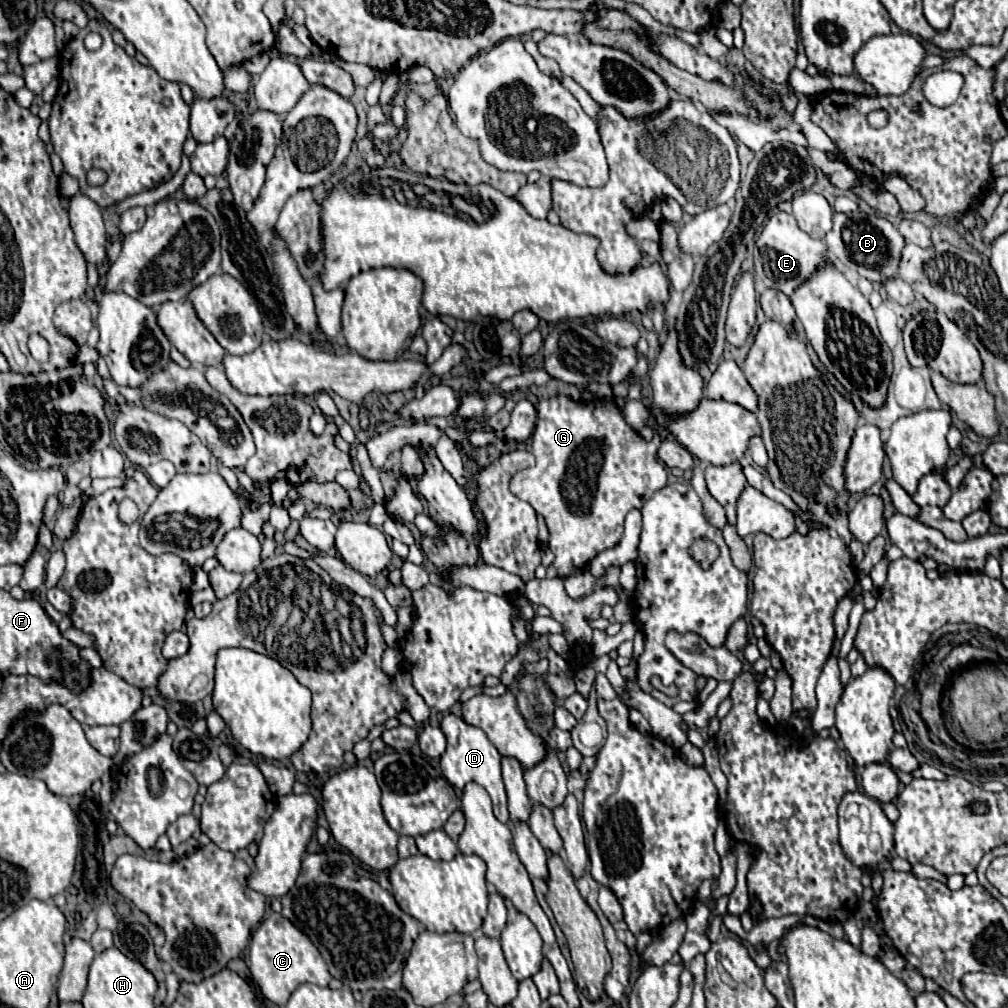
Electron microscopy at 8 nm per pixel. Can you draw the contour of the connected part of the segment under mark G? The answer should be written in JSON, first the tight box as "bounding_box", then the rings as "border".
{"bounding_box":[510,395,666,577],"border":[[[558,395],[558,397],[552,397],[552,399],[540,399],[540,407],[538,409],[538,421],[536,421],[536,429],[532,433],[532,453],[536,457],[536,465],[530,467],[530,469],[522,469],[518,471],[512,481],[510,481],[510,491],[522,499],[522,501],[528,501],[536,513],[540,513],[544,519],[546,519],[546,525],[548,525],[548,531],[550,531],[550,551],[556,555],[554,559],[554,567],[558,569],[558,577],[568,577],[576,571],[580,571],[588,561],[592,561],[598,553],[602,553],[604,549],[612,549],[618,545],[618,541],[622,539],[622,533],[624,533],[624,517],[628,515],[628,511],[632,509],[640,509],[644,505],[644,501],[648,501],[648,497],[652,497],[656,491],[660,491],[664,485],[666,485],[666,469],[664,465],[658,461],[656,457],[656,451],[658,451],[658,445],[660,445],[660,435],[654,433],[654,439],[652,441],[644,441],[634,429],[630,429],[622,417],[622,411],[618,409],[618,405],[612,401],[612,399],[594,399],[590,403],[576,403],[574,399],[570,397],[564,397],[564,395]]]}

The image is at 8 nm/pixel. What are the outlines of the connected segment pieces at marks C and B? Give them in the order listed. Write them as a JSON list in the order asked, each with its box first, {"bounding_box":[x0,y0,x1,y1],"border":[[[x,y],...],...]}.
[{"bounding_box":[248,913,332,1007],"border":[[[270,913],[266,919],[262,919],[260,927],[252,933],[248,967],[262,995],[280,1007],[288,1003],[288,997],[298,985],[316,983],[320,987],[326,987],[328,981],[332,979],[324,959],[320,957],[320,951],[312,945],[312,941],[300,929],[296,929],[280,913]]]},{"bounding_box":[824,211,904,283],"border":[[[864,211],[856,215],[844,215],[836,213],[832,215],[832,229],[824,237],[830,253],[836,257],[836,261],[850,271],[856,271],[860,277],[876,283],[886,283],[888,279],[894,279],[898,275],[900,265],[900,253],[904,249],[904,237],[898,233],[898,229],[880,215],[868,215]]]}]

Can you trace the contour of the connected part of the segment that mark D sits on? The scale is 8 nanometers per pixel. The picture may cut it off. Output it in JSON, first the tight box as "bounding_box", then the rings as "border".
{"bounding_box":[440,713,508,823],"border":[[[446,713],[442,717],[440,729],[446,735],[446,751],[440,755],[440,769],[442,775],[450,781],[452,787],[462,789],[466,783],[474,781],[478,785],[482,785],[492,803],[494,803],[494,815],[502,821],[508,823],[508,807],[506,807],[506,791],[504,791],[504,783],[502,783],[502,773],[500,773],[500,753],[498,749],[492,745],[492,741],[488,739],[488,735],[474,725],[468,725],[462,717],[454,715],[454,713]]]}

